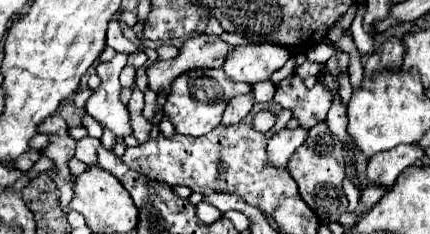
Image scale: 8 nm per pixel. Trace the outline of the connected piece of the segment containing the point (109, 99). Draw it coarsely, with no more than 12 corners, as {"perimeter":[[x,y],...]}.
{"perimeter":[[128,56],[100,62],[102,84],[86,114],[118,138],[132,136],[128,106],[118,76]]}

